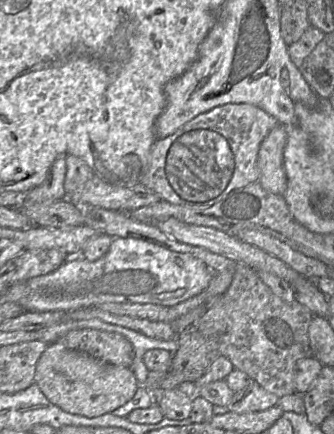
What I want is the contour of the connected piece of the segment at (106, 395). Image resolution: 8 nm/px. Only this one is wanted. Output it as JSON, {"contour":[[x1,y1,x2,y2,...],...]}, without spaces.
{"contour":[[59,341,49,344,40,356,34,382,52,404,65,412,89,418,123,406,140,386,131,368,104,363,87,353,68,349]]}

